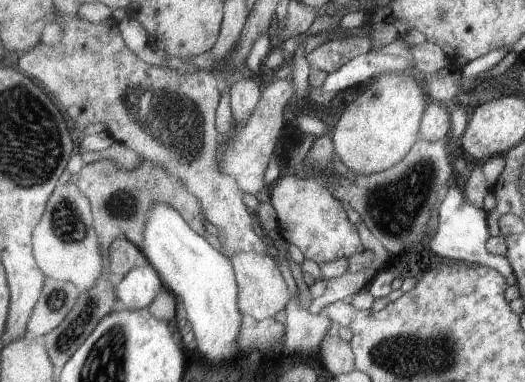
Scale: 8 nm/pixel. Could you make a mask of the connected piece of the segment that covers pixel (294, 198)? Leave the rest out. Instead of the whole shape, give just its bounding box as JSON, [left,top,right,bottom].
[270,175,365,263]

